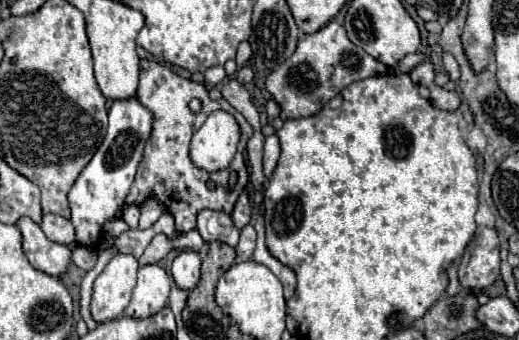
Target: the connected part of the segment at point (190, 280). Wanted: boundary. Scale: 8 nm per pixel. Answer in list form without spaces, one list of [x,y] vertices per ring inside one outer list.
[[[180,251],[172,263],[172,277],[180,289],[194,289],[200,277],[200,255],[196,251]]]

